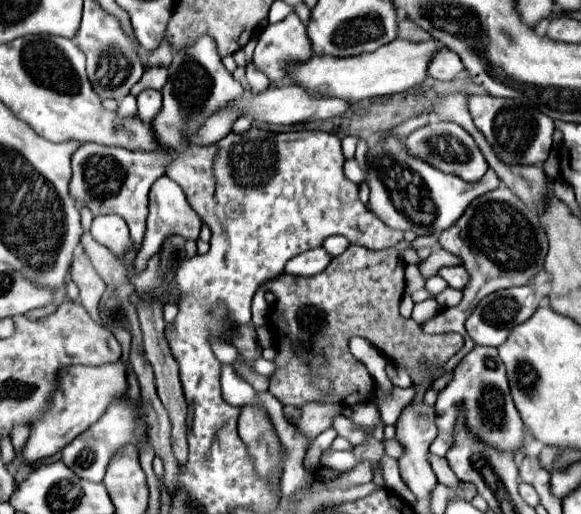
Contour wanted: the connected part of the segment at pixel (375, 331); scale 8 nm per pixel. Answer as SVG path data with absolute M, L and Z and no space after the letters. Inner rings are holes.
M401 241L393 249L369 251L365 247L351 245L343 255L331 259L325 271L315 277L295 277L281 275L279 279L267 283L267 289L275 293L277 301L269 311L269 325L277 339L275 373L271 375L269 393L281 403L301 407L305 401L319 401L319 395L329 397L329 401L341 403L345 407L355 407L373 399L375 381L367 379L367 369L349 351L351 337L369 339L387 359L403 365L415 383L425 377L431 381L431 373L423 373L421 363L433 371L441 361L453 357L461 345L463 337L457 333L427 335L421 333L421 325L413 319L403 319L399 313L399 303L403 297L403 259L399 251L407 249L409 243ZM301 345L305 349L323 355L327 365L323 369L311 369L301 357L295 357L293 349ZM313 377L327 377L331 381L331 391L325 393L313 385Z

